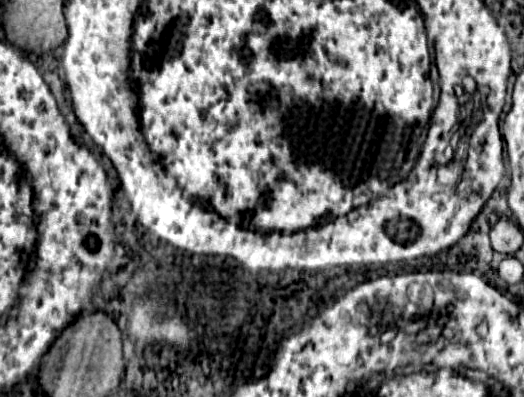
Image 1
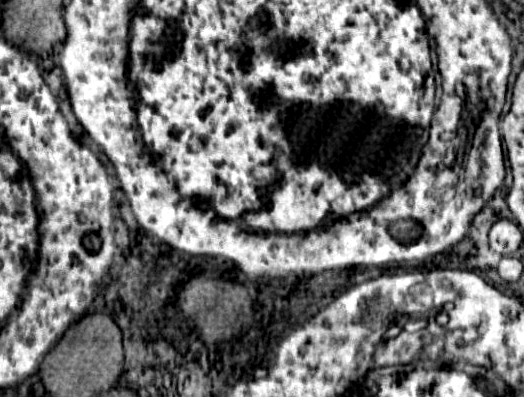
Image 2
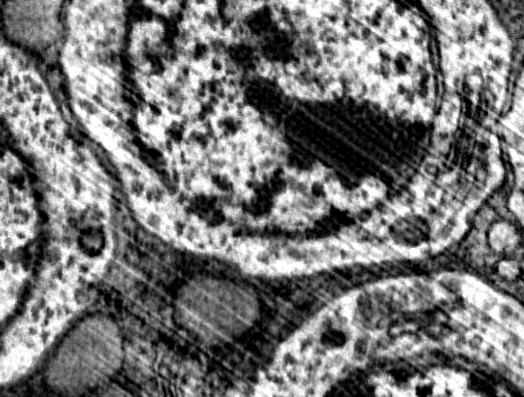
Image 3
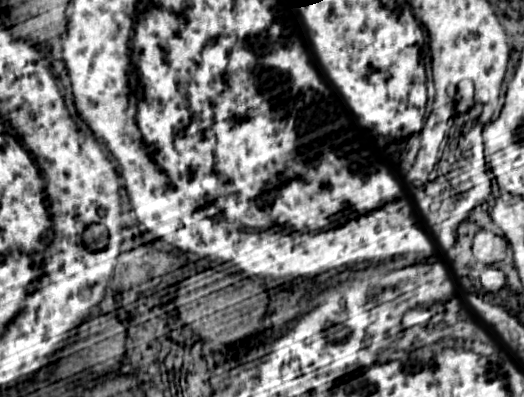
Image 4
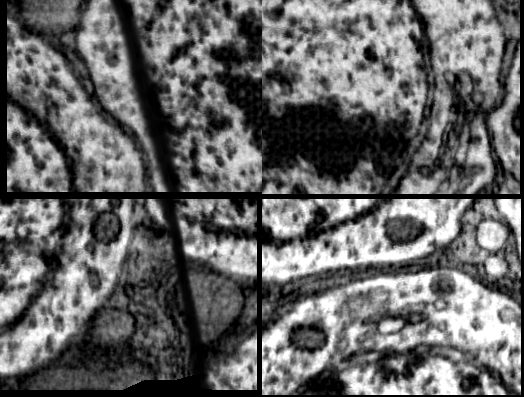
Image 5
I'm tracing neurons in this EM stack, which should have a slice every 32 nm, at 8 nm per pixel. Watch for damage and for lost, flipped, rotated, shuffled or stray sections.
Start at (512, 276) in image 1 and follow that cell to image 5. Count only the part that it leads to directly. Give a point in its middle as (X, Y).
(496, 266)

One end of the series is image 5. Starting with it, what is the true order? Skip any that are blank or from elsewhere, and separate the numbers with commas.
5, 4, 3, 2, 1

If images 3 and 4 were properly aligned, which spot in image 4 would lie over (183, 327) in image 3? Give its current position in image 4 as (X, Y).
(189, 323)

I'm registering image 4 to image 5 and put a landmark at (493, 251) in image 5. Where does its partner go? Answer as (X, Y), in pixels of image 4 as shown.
(489, 263)

